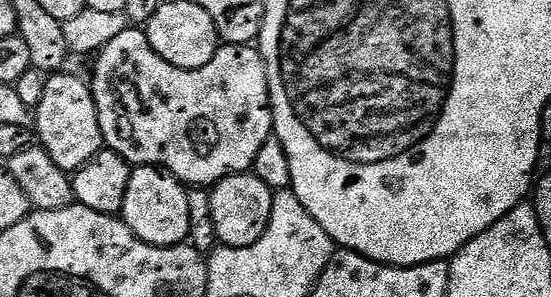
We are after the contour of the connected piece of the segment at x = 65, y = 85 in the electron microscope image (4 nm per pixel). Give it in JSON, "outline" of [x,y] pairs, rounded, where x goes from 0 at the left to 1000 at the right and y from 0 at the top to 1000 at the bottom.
{"outline":[[[102,242],[89,259],[83,310],[62,364],[62,451],[105,566],[136,579],[181,508],[189,461],[178,418],[165,286],[123,246]]]}

